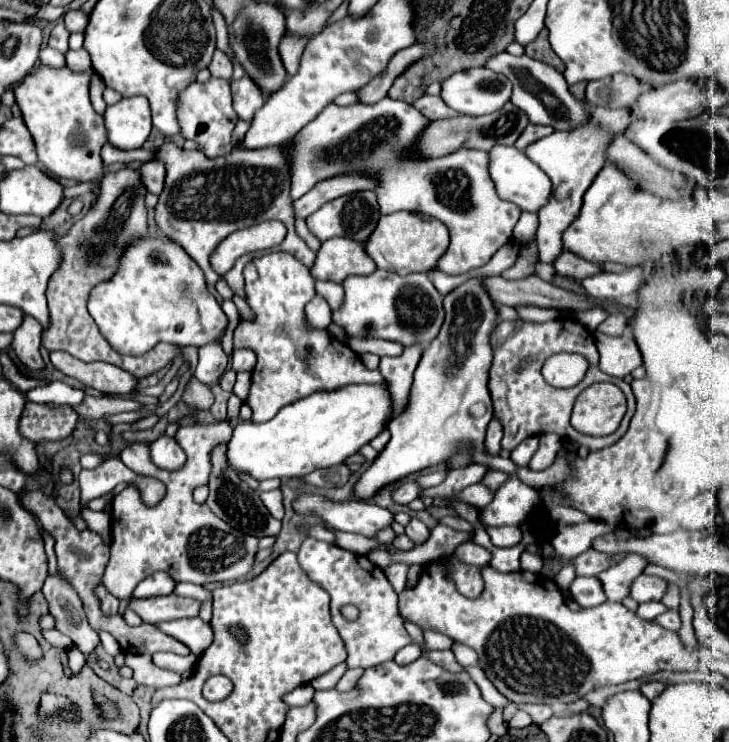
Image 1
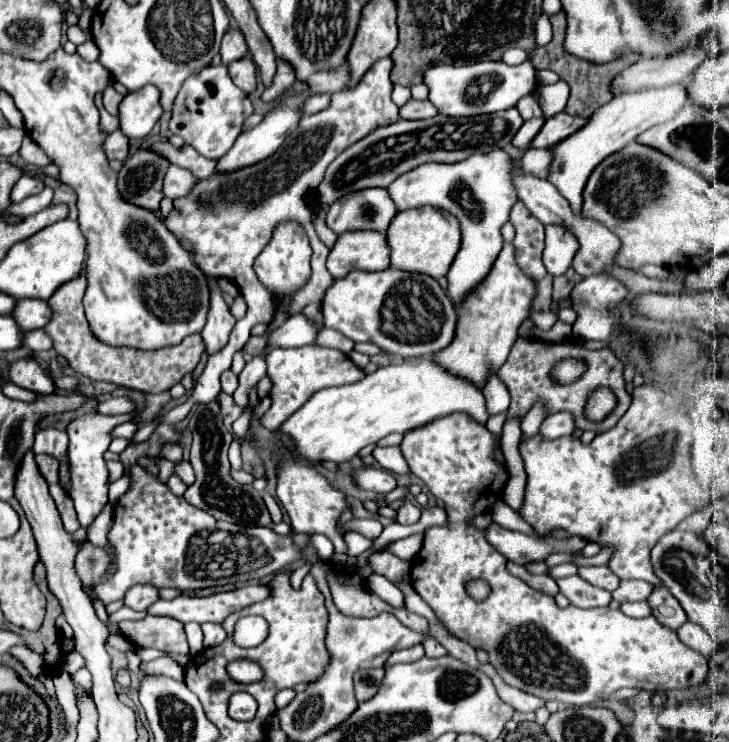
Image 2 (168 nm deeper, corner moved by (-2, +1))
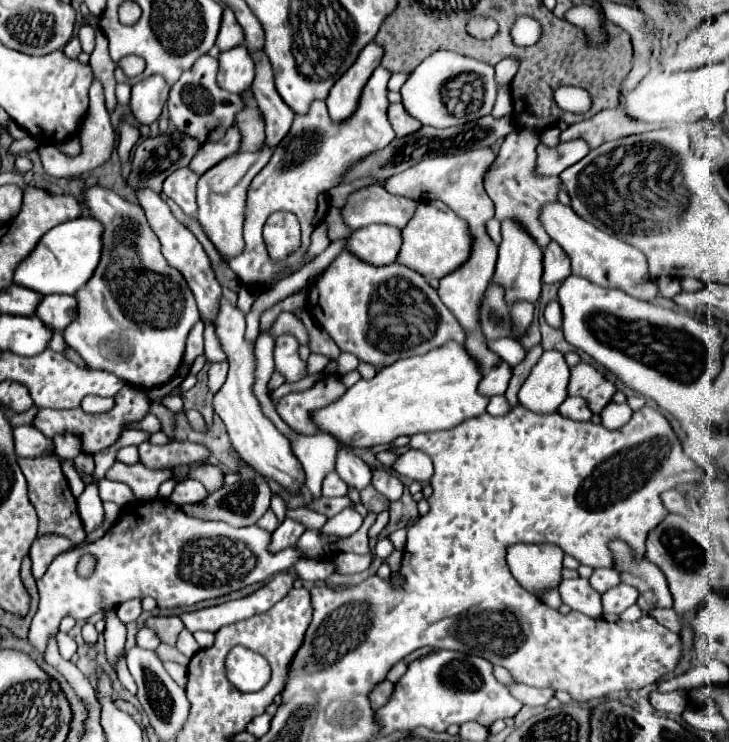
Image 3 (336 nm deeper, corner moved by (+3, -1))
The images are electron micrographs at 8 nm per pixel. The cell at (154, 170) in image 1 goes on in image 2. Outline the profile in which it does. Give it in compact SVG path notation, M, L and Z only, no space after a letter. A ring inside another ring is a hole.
M169 166L165 180L163 180L163 194L167 198L175 200L179 196L185 196L195 182L197 182L197 178L189 170L179 168L179 166Z

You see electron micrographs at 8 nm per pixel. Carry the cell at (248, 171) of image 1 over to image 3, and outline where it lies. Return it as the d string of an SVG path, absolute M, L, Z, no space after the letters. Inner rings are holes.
M378 66L368 80L360 106L352 118L346 122L332 122L326 110L324 102L314 102L310 106L310 112L306 116L296 116L294 124L288 132L288 136L278 144L276 152L272 154L270 162L256 174L248 188L248 204L246 204L246 222L244 222L244 242L246 248L240 256L230 258L228 266L238 274L240 282L246 286L268 286L278 270L290 266L292 270L300 270L310 262L306 250L310 246L310 234L322 222L322 218L328 212L328 192L330 188L338 186L344 180L344 174L348 172L348 166L352 162L358 162L360 158L366 158L368 154L382 150L392 142L394 130L388 124L386 110L388 110L388 98L386 98L386 84L390 80L392 72ZM284 210L296 214L302 230L302 244L300 248L280 262L272 262L268 258L268 252L262 242L262 228L270 214Z

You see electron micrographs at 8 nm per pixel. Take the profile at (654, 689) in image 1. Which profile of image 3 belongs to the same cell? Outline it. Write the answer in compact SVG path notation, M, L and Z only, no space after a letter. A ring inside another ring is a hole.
M652 690L650 704L662 714L682 714L686 708L686 700L684 700L684 694L680 694L680 690L670 692L670 694L660 694Z

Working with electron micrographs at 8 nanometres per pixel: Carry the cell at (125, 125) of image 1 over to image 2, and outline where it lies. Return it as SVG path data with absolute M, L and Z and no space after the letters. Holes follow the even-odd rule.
M145 86L143 90L131 92L121 100L119 128L127 138L145 138L161 114L159 90L155 86Z

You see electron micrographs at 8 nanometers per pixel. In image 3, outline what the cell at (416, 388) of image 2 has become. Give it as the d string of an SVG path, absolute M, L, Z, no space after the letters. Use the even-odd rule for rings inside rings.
M446 342L440 350L402 358L382 368L372 380L360 380L346 394L312 414L314 422L344 446L390 444L398 436L434 432L458 426L468 418L482 416L490 402L478 392L480 366L464 344Z

